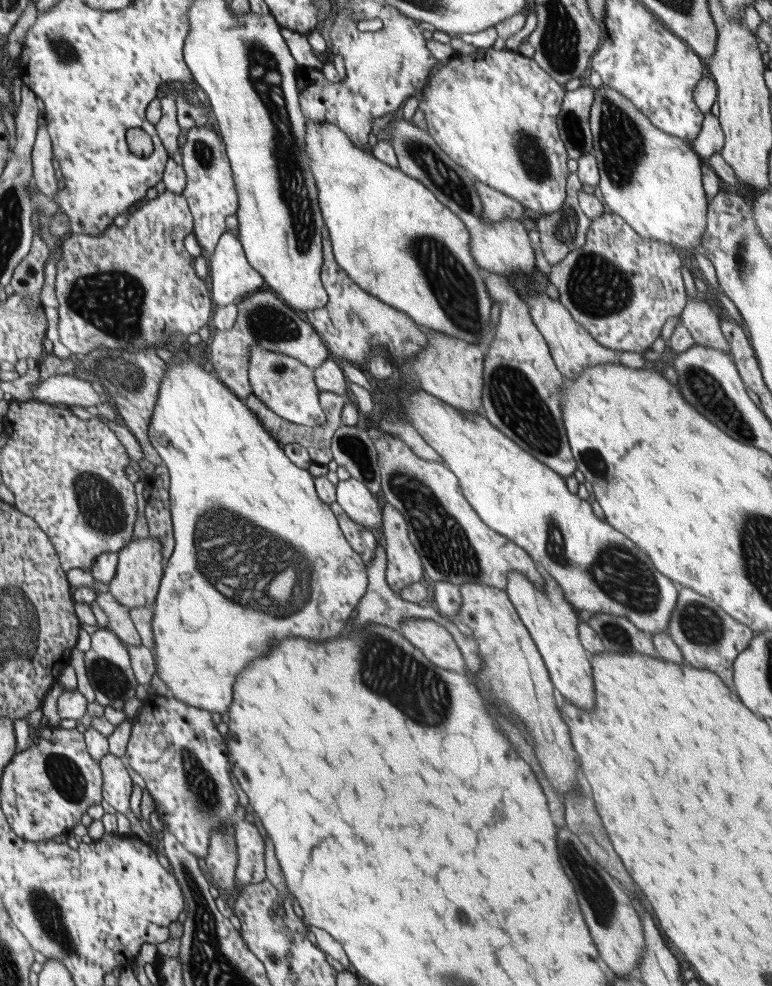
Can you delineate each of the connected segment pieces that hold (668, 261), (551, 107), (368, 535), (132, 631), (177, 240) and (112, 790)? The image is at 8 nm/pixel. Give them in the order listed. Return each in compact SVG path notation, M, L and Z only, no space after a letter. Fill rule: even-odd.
M604 213L592 219L584 246L569 252L564 260L552 264L549 281L560 293L559 301L590 336L610 350L645 353L672 316L681 316L687 303L682 280L682 260L674 247L640 236L621 216Z
M480 48L477 49L475 53L468 55L455 52L448 62L439 63L439 66L433 70L421 93L422 95L418 96L418 109L425 112L424 122L427 126L426 130L430 133L430 136L434 138L436 144L440 146L440 149L454 160L456 164L463 166L468 172L471 172L476 180L517 200L524 208L531 208L534 214L550 214L551 212L560 210L564 206L567 195L566 187L569 179L566 162L568 162L569 156L566 154L564 143L558 138L557 116L559 115L567 90L564 85L558 84L552 76L544 72L533 58L524 57L524 55L519 52L513 52L508 49L496 52L493 48Z
M336 502L332 503L330 510L336 516L338 525L340 525L345 539L348 540L349 546L362 558L366 566L368 566L369 562L376 556L376 548L378 548L376 538L372 531L365 526L353 522L344 513L340 504Z
M99 592L96 602L108 617L108 629L127 644L142 646L141 636L132 623L129 609L122 606L109 592Z
M166 190L162 196L156 199L144 200L140 205L132 209L128 215L128 221L125 226L118 227L114 224L110 225L103 233L98 236L68 234L64 237L64 244L61 244L62 259L56 264L57 273L55 279L56 296L59 302L59 322L58 332L60 340L68 350L79 355L90 354L95 348L103 346L110 350L127 350L128 352L138 352L142 350L151 350L154 347L165 347L168 340L174 334L184 334L188 336L192 332L198 332L200 328L207 326L212 316L214 306L211 295L208 292L208 286L203 279L198 277L194 271L194 261L192 255L186 251L184 247L184 238L188 234L193 233L193 216L182 194L176 194Z
M106 754L99 762L103 774L103 799L115 808L117 812L126 815L131 822L133 836L140 837L145 843L150 842L150 836L140 825L139 818L130 808L130 796L132 796L133 783L126 771L122 760L113 754Z

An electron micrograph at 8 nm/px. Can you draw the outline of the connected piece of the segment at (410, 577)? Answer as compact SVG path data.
M390 505L382 506L382 527L386 538L386 580L398 594L403 588L424 579L424 567L408 536L409 526L402 514Z

